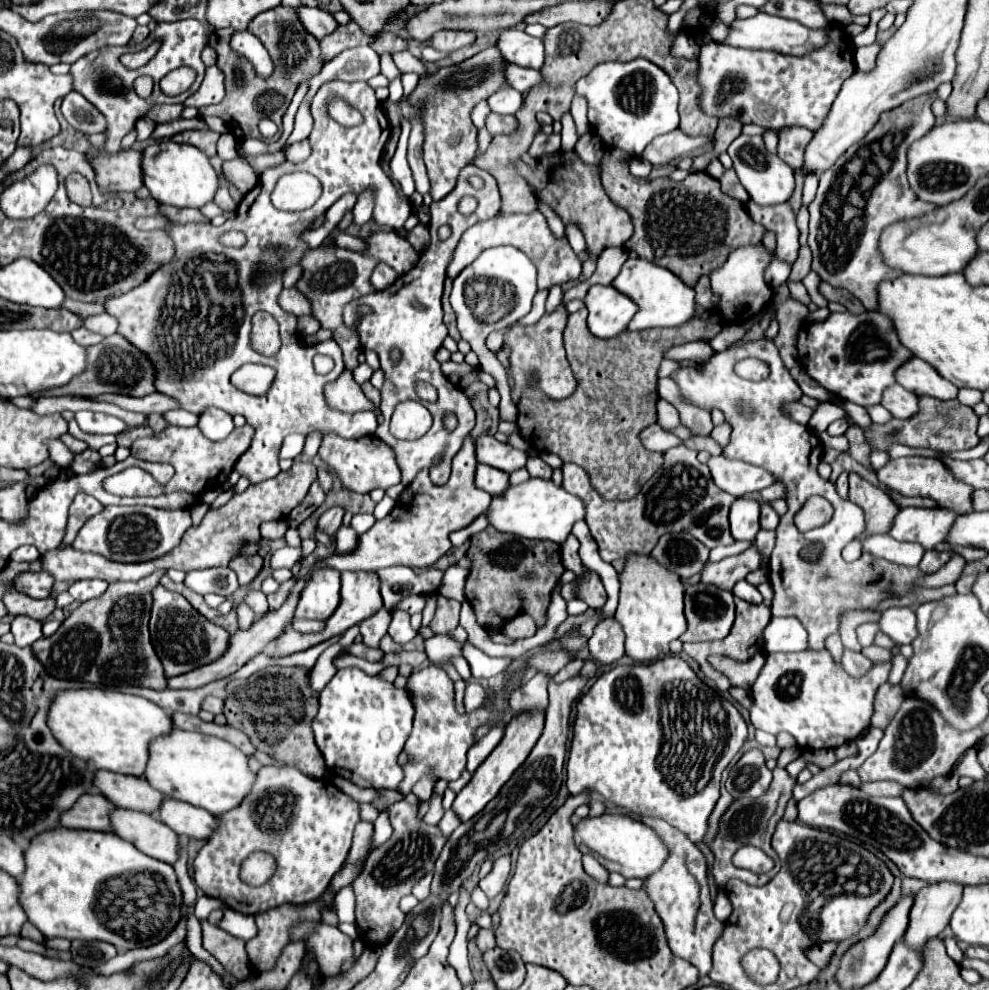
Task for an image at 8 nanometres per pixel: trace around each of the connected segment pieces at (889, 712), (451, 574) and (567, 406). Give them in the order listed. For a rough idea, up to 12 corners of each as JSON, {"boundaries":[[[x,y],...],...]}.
{"boundaries":[[[884,683],[876,693],[872,727],[886,729],[904,695]],[[450,565],[444,573],[440,595],[466,601],[464,581],[468,569]],[[584,309],[564,349],[578,389],[526,387],[522,439],[632,499],[662,465],[656,373],[692,323],[598,339]]]}

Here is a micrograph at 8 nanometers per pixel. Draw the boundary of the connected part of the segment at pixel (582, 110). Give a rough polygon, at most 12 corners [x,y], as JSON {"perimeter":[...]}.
{"perimeter":[[572,99],[570,113],[578,127],[578,135],[590,129],[586,119],[586,99]]}

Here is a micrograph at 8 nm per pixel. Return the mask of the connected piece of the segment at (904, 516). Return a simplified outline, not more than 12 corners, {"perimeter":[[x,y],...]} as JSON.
{"perimeter":[[904,507],[890,535],[930,551],[954,517],[942,509]]}

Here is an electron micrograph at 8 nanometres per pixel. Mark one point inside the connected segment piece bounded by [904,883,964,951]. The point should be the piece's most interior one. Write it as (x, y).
(933, 905)

